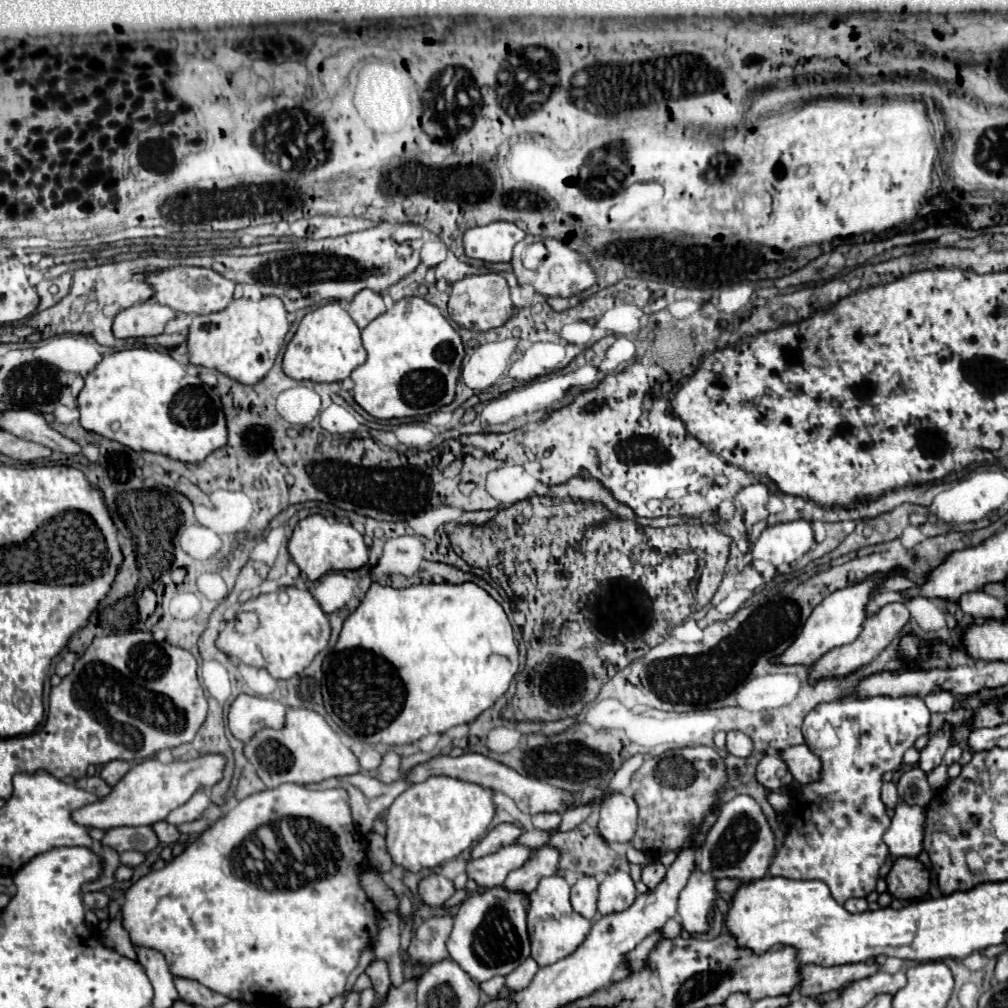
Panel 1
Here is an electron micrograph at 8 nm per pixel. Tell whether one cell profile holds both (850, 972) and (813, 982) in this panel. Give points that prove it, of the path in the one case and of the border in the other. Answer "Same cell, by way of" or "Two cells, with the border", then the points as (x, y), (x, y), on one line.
Same cell, by way of (832, 983), (815, 977)

